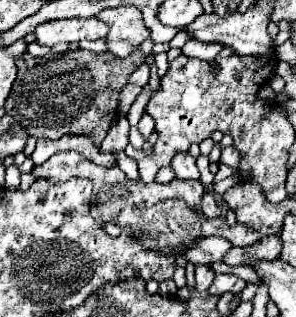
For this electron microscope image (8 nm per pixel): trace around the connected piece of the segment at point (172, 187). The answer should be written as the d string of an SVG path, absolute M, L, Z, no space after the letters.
M65 151L65 153L53 155L43 165L35 165L33 175L37 179L49 179L53 183L65 181L71 175L91 179L93 181L91 215L103 225L103 229L113 237L121 235L123 231L133 233L133 237L137 241L141 241L143 247L153 249L161 255L183 257L191 247L195 247L195 243L199 243L199 239L207 239L213 235L225 237L232 245L239 245L239 247L253 245L255 241L261 239L261 235L257 231L251 231L240 223L236 222L233 226L229 226L223 218L215 220L203 217L201 199L205 193L205 185L201 181L173 179L165 185L143 183L139 179L131 181L125 177L125 173L119 169L119 165L99 167L99 165L91 163L89 159L83 159L75 151Z

